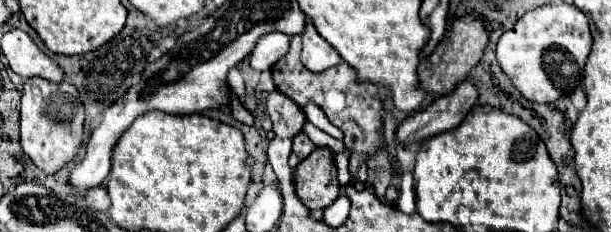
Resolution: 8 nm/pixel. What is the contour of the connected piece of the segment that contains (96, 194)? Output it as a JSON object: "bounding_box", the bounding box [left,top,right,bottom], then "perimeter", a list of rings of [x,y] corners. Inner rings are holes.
{"bounding_box":[84,185,111,212],"perimeter":[[[103,185],[89,190],[84,195],[84,199],[87,201],[87,208],[99,212],[107,212],[111,204],[107,190]]]}

